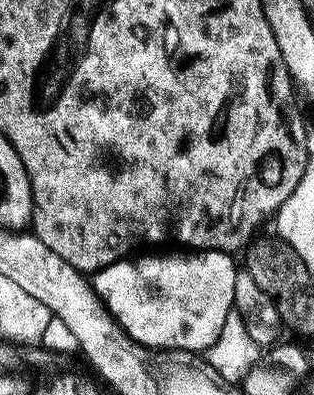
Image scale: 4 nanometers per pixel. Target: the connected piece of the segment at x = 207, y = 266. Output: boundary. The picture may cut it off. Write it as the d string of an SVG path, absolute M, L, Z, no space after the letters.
M196 250L194 253L183 253L187 255L147 255L144 259L132 258L130 261L120 261L111 263L104 267L102 271L96 271L93 275L93 290L105 307L112 315L115 316L116 323L131 336L137 343L152 349L174 349L177 351L193 351L196 353L206 352L217 340L225 321L233 314L231 307L235 303L235 263L230 254L225 251L201 251Z

